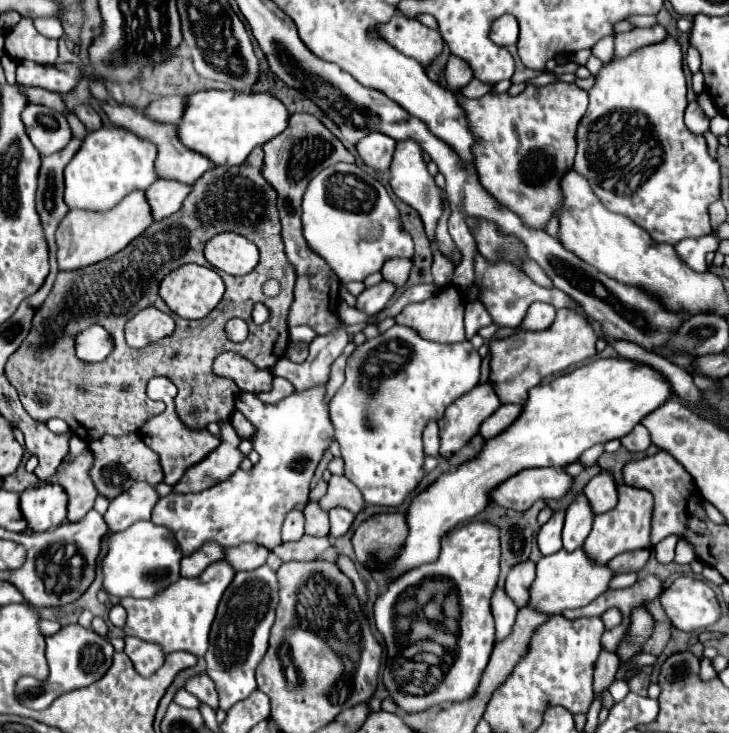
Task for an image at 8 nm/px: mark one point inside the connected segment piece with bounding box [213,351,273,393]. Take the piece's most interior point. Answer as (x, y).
(247, 377)

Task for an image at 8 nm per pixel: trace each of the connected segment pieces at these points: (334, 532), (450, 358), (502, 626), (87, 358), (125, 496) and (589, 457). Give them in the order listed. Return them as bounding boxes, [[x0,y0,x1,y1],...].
[[329,509,355,539],[329,325,481,507],[491,589,517,641],[75,325,113,363],[105,483,159,531],[578,445,603,467]]

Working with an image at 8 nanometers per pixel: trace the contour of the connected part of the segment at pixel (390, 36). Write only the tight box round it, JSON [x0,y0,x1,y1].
[381,13,441,65]

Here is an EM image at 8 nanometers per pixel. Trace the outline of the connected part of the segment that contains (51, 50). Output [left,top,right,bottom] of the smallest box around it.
[5,17,57,65]

